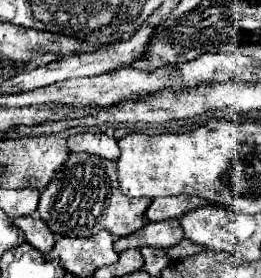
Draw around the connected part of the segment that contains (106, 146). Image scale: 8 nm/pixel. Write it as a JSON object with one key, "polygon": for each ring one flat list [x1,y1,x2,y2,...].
{"polygon":[[74,134,68,138,70,152,90,152,108,160,116,160,120,156,118,144,108,134]]}

